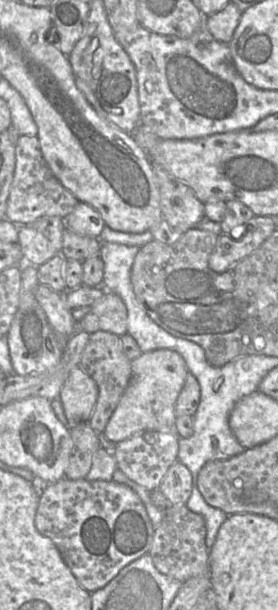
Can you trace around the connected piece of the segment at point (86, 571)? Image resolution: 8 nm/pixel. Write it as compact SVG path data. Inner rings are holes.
M64 477L50 483L39 497L35 526L41 535L54 542L73 576L89 593L101 589L123 567L148 554L154 536L154 527L139 496L127 485L113 480L71 480Z

